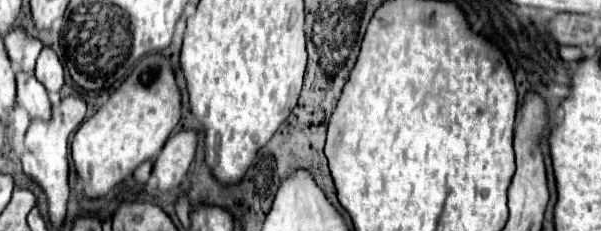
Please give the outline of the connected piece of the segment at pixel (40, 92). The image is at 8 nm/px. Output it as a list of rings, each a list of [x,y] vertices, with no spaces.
[[[17,75],[17,103],[27,109],[31,121],[51,119],[51,101],[35,75]]]

